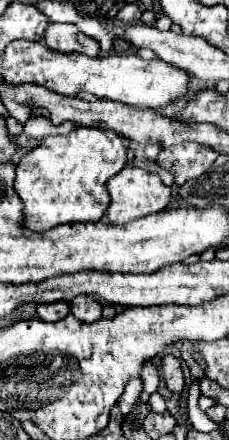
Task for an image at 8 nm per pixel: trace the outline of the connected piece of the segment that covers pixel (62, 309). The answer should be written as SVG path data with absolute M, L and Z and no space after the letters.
M52 302L52 304L38 304L38 316L46 322L62 320L70 314L70 302Z

